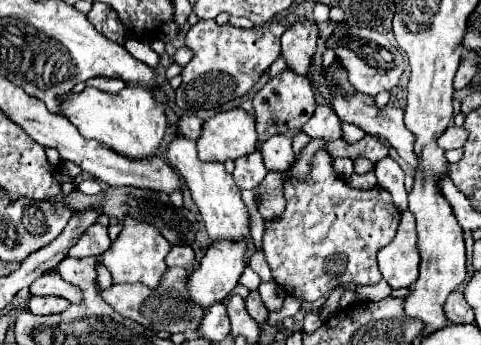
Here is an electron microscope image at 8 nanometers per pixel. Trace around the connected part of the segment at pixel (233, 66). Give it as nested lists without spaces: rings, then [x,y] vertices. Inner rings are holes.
[[[198,20],[186,34],[186,46],[194,52],[190,64],[182,70],[182,84],[176,90],[176,104],[182,110],[212,110],[230,100],[244,96],[264,74],[264,70],[278,60],[281,54],[280,38],[286,26],[279,21],[273,21],[257,28],[234,28],[230,24],[218,26],[214,20]]]

